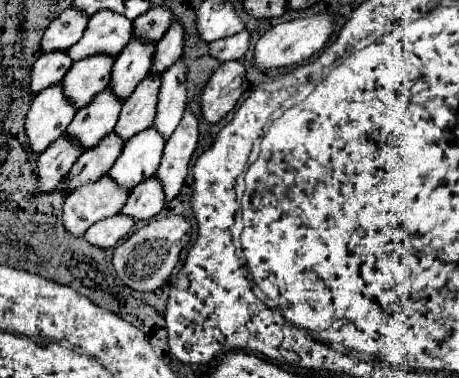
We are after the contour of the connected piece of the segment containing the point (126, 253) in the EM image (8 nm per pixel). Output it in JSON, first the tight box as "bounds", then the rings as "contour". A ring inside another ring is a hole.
{"bounds":[113,216,191,292],"contour":[[[167,216],[161,220],[151,220],[145,228],[133,232],[113,254],[115,274],[121,278],[125,286],[135,292],[153,292],[165,284],[169,274],[179,262],[179,254],[183,246],[191,238],[191,224],[183,216]]]}

